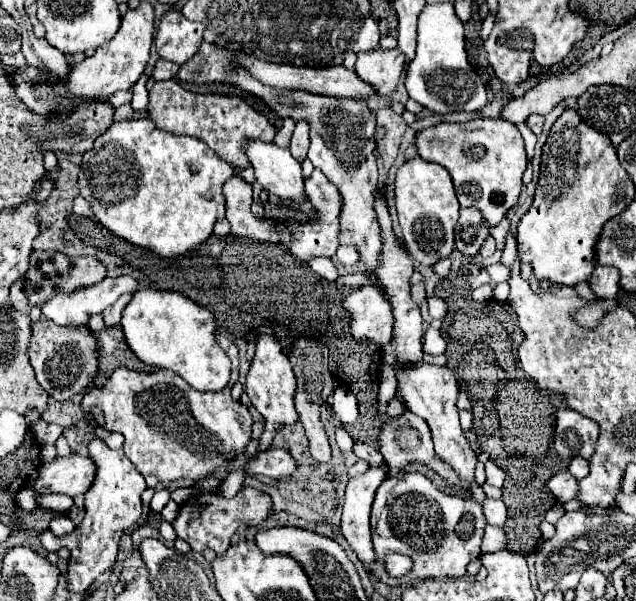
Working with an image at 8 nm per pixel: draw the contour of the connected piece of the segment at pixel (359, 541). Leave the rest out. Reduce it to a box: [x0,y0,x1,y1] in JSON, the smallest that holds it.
[341,468,387,570]

